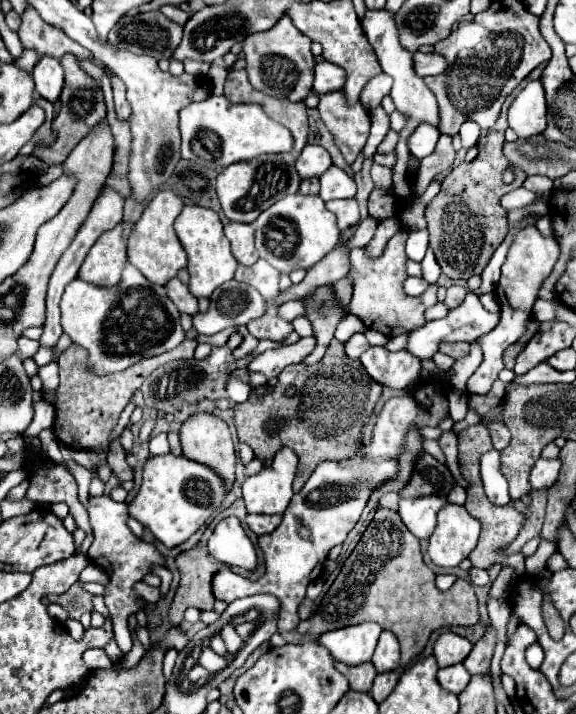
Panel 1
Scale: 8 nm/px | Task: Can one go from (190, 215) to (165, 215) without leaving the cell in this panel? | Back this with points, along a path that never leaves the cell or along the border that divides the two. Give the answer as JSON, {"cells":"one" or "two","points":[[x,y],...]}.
{"cells":"two","points":[[184,205],[183,210],[181,210],[181,213],[175,220],[174,227],[177,238],[179,238],[187,253],[188,262],[186,268]]}

